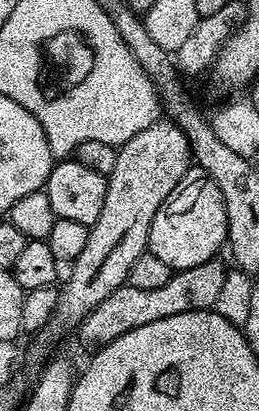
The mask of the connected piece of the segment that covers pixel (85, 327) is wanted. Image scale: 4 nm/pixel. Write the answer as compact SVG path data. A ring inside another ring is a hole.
M221 258L203 262L194 268L174 271L170 280L156 290L135 290L135 286L124 284L115 294L107 294L91 314L82 322L79 335L90 344L90 349L96 350L105 344L115 342L123 334L135 330L138 326L147 326L147 322L159 322L159 318L171 318L171 314L184 312L204 312L216 305L227 265Z

